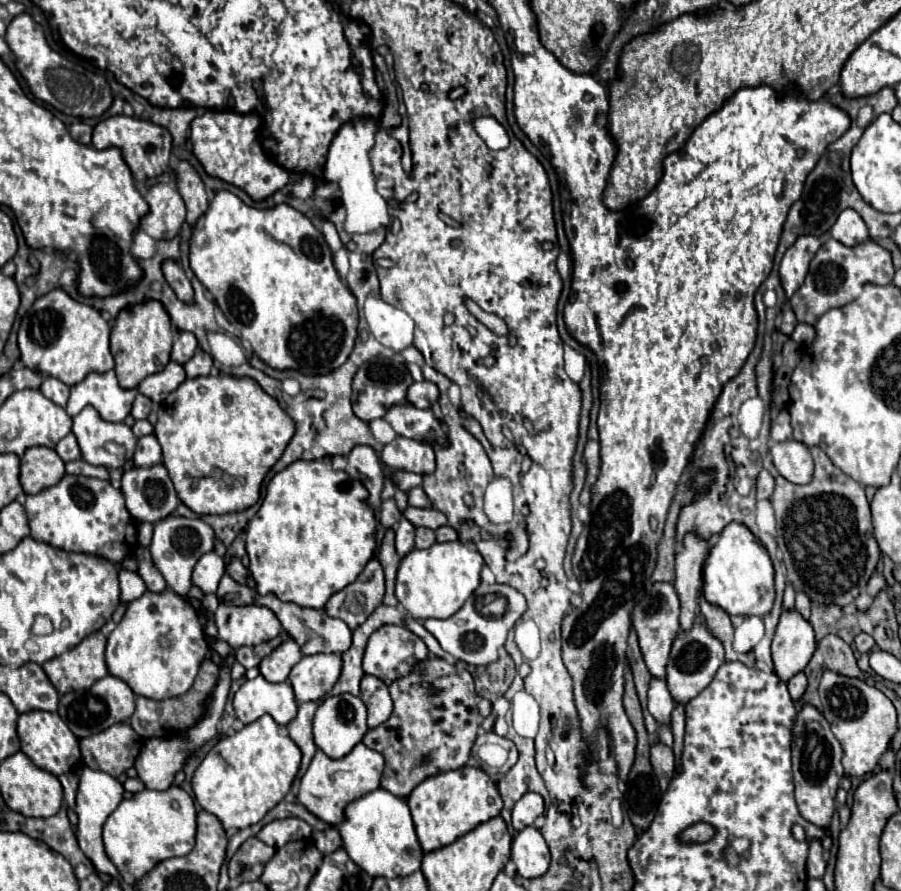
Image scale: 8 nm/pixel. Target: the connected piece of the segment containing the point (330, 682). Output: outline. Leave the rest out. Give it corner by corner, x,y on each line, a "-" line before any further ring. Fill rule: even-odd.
338,653
304,655
290,671
290,683
296,693
296,701
318,701
338,681
342,671
342,657

